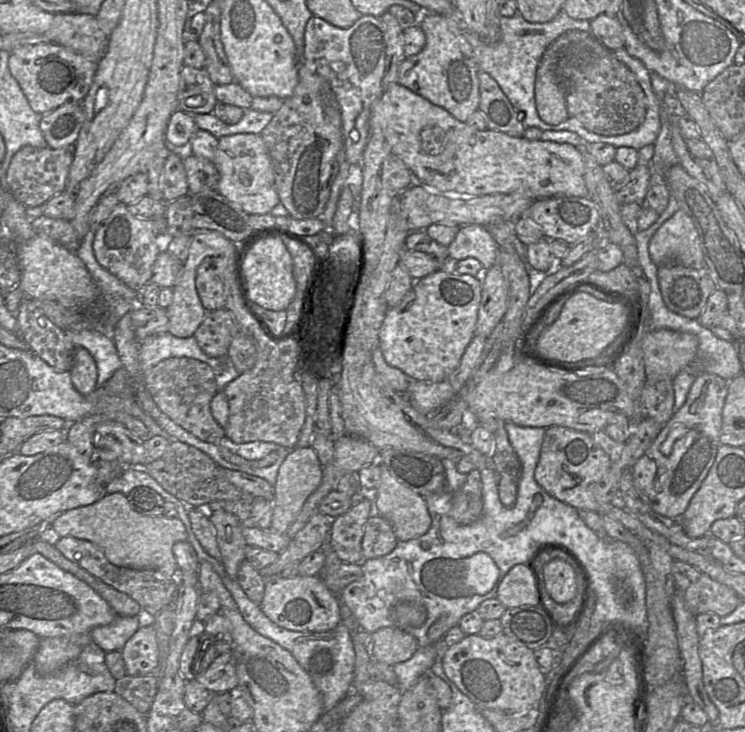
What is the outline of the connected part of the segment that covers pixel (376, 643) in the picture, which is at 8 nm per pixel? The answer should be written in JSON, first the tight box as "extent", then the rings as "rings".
{"extent":[372,627,419,666],"rings":[[[384,627],[372,634],[372,659],[389,666],[409,660],[419,648],[417,640],[397,627]]]}

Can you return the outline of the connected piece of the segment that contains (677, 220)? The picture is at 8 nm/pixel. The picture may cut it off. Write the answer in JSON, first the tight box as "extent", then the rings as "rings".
{"extent":[649,209,705,267],"rings":[[[681,209],[667,219],[652,236],[649,253],[658,267],[705,267],[698,232],[692,219]]]}

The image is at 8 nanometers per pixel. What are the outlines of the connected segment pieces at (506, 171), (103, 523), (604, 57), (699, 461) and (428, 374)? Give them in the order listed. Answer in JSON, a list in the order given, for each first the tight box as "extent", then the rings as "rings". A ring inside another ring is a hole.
[{"extent":[369,83,588,199],"rings":[[[398,83],[389,84],[373,103],[369,123],[370,134],[371,131],[382,131],[392,153],[403,161],[414,175],[415,181],[432,190],[480,196],[502,193],[530,199],[553,196],[588,197],[583,178],[584,160],[576,146],[540,139],[529,140],[523,136],[512,137],[491,129],[478,130],[455,119],[444,108],[432,104]]]},{"extent":[52,493,188,578],"rings":[[[122,493],[105,494],[91,505],[65,511],[53,521],[52,527],[60,537],[73,537],[97,545],[108,561],[117,567],[153,569],[167,578],[175,578],[178,574],[173,545],[188,541],[186,528],[177,517],[139,514]]]},{"extent":[551,30,646,136],"rings":[[[570,30],[559,35],[551,44],[555,53],[555,74],[563,82],[568,118],[576,118],[582,126],[603,136],[617,136],[637,129],[646,115],[646,97],[632,71],[590,32]]]},{"extent":[646,373,728,519],"rings":[[[698,373],[685,403],[673,413],[650,445],[646,454],[655,461],[657,466],[657,487],[655,488],[657,494],[651,498],[650,505],[656,513],[679,519],[706,478],[721,445],[722,411],[728,382],[716,374]],[[672,438],[672,452],[669,456],[665,456],[661,451],[661,445],[666,439]]]},{"extent":[379,264,482,382],"rings":[[[450,264],[414,280],[402,301],[387,310],[379,330],[379,347],[385,361],[411,379],[440,382],[459,365],[475,336],[482,279],[459,274],[451,270]]]}]

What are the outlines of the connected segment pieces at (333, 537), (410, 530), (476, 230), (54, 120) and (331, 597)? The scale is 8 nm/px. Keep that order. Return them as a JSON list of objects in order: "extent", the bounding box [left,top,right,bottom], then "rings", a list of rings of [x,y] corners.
[{"extent":[328,498,371,563],"rings":[[[364,498],[344,514],[334,518],[328,537],[329,544],[341,562],[361,563],[364,527],[371,502]]]},{"extent":[376,465,431,541],"rings":[[[385,465],[377,486],[376,506],[392,526],[398,541],[419,538],[431,526],[431,516],[423,496],[401,484]]]},{"extent":[447,226,499,269],"rings":[[[460,226],[454,240],[447,246],[450,260],[457,262],[468,257],[480,261],[484,269],[498,262],[499,246],[484,226]]]},{"extent":[39,102,84,148],"rings":[[[69,102],[42,115],[39,128],[49,148],[73,147],[84,120],[82,103]]]},{"extent":[259,574,341,632],"rings":[[[277,574],[267,577],[259,606],[273,623],[291,631],[326,632],[341,622],[338,597],[329,590],[320,576],[283,578]]]}]

